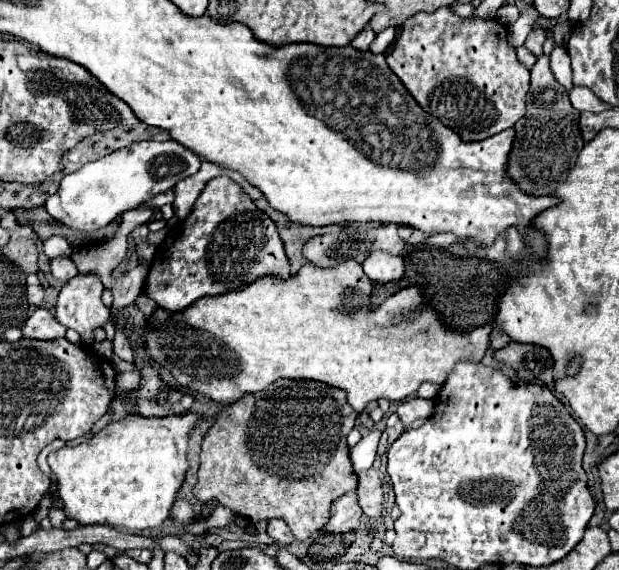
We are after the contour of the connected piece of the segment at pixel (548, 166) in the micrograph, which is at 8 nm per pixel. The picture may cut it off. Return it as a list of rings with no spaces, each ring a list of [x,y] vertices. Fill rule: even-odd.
[[[541,55],[531,69],[531,87],[527,93],[527,113],[515,123],[515,141],[507,161],[507,177],[527,195],[551,195],[557,181],[565,179],[585,141],[579,131],[579,111],[571,107],[569,93],[553,77],[549,57]]]

